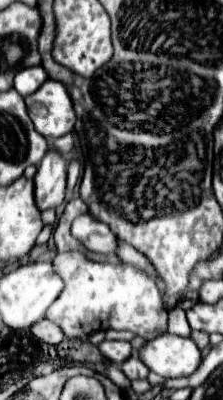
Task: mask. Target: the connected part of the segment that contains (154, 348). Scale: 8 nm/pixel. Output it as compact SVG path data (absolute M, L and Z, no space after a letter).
M170 333L146 341L140 347L138 357L144 361L144 365L148 365L150 371L162 375L164 379L186 377L200 365L200 349L196 343Z

